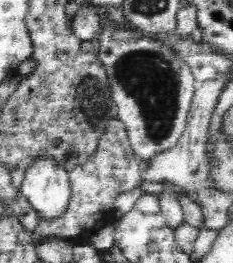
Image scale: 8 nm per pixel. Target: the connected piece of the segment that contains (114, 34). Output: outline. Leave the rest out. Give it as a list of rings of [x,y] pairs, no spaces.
[[[110,25],[102,27],[96,57],[106,68],[108,83],[116,104],[115,109],[118,110],[118,117],[124,122],[129,142],[137,159],[149,163],[160,152],[174,148],[186,127],[186,116],[196,84],[190,68],[182,60],[175,58],[166,46],[144,36],[133,36],[126,30],[119,30]]]

